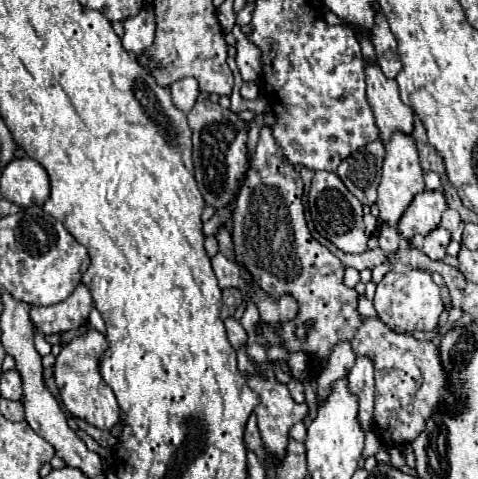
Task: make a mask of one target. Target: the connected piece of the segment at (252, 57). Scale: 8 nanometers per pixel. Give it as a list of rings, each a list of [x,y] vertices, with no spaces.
[[[235,25],[233,27],[233,37],[237,41],[237,55],[235,55],[235,61],[237,61],[237,67],[239,67],[239,73],[243,77],[243,81],[255,81],[261,73],[261,63],[259,63],[259,49],[247,41],[247,37],[243,35],[241,27]]]

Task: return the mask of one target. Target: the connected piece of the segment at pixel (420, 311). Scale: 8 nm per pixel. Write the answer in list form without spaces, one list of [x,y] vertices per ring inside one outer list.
[[[405,269],[405,271],[389,271],[381,283],[377,283],[375,291],[375,311],[377,317],[395,333],[411,333],[411,331],[433,331],[439,323],[439,315],[443,313],[441,291],[433,283],[429,271],[421,269]]]

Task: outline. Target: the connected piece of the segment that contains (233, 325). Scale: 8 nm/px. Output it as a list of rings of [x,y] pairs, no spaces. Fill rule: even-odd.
[[[229,317],[229,319],[225,319],[225,327],[227,327],[227,337],[229,337],[229,341],[231,341],[231,345],[235,349],[239,349],[239,345],[247,343],[247,333],[239,325],[239,321],[235,321],[233,317]]]

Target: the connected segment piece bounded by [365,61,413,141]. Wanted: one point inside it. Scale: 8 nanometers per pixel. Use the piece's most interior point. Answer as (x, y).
(391, 114)

